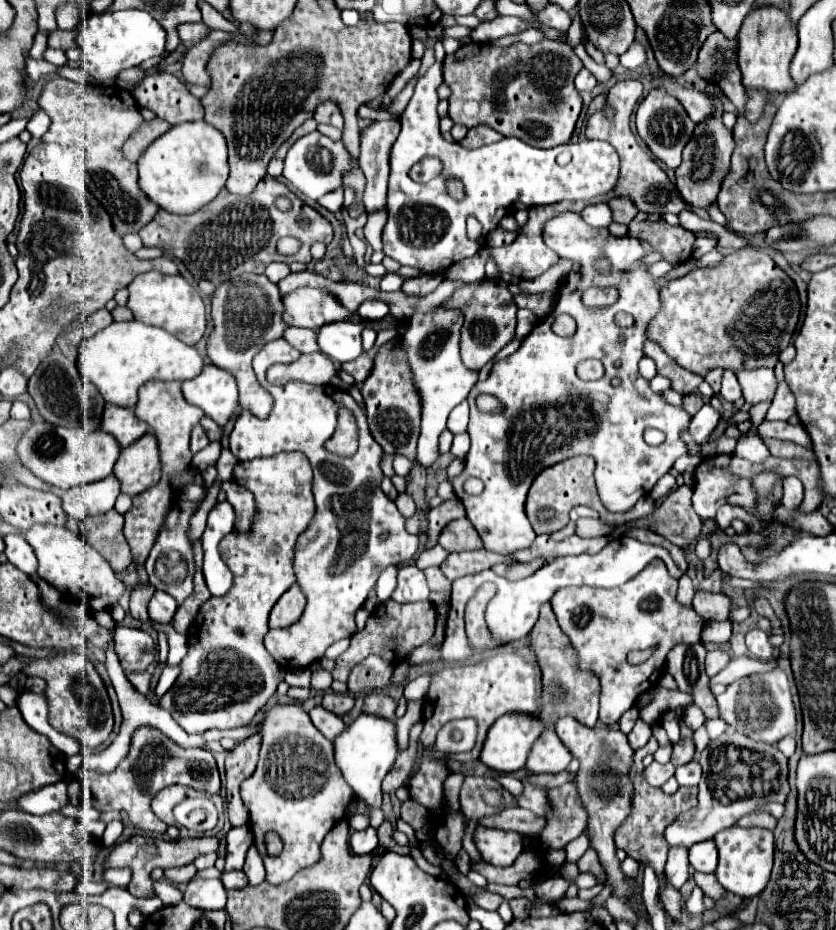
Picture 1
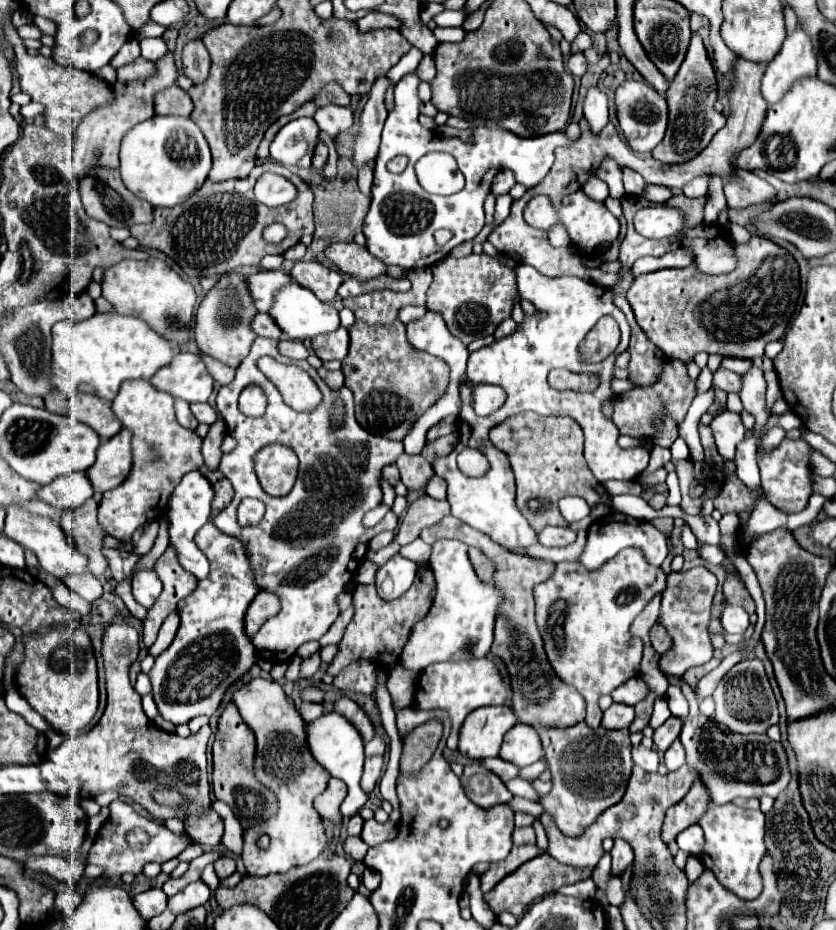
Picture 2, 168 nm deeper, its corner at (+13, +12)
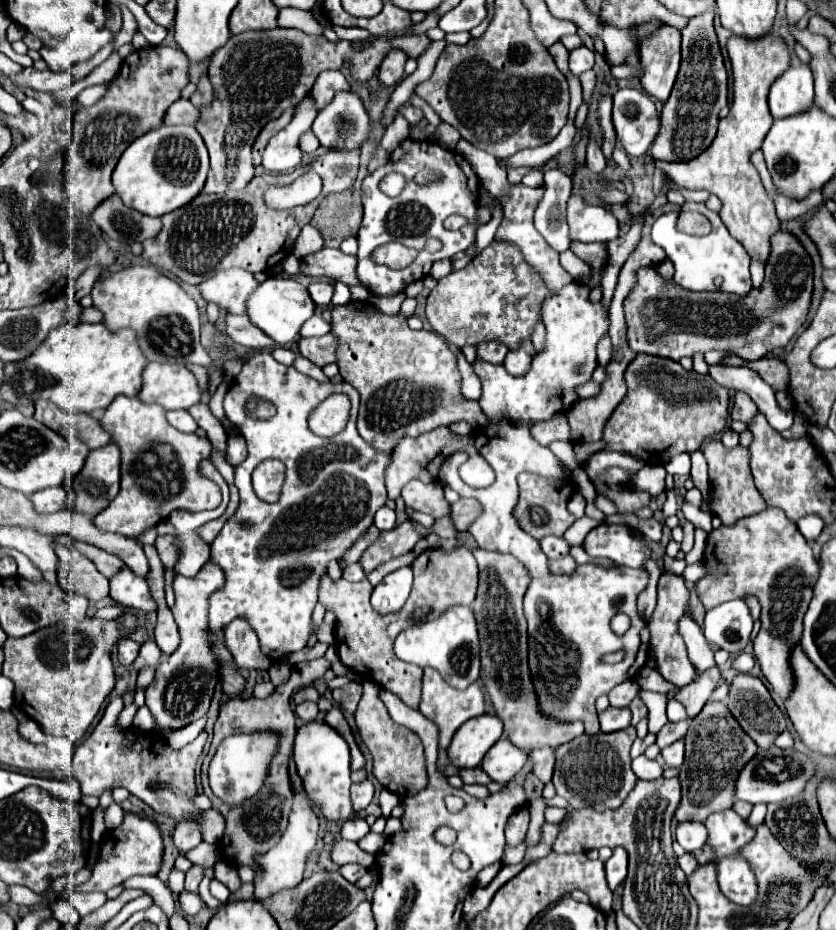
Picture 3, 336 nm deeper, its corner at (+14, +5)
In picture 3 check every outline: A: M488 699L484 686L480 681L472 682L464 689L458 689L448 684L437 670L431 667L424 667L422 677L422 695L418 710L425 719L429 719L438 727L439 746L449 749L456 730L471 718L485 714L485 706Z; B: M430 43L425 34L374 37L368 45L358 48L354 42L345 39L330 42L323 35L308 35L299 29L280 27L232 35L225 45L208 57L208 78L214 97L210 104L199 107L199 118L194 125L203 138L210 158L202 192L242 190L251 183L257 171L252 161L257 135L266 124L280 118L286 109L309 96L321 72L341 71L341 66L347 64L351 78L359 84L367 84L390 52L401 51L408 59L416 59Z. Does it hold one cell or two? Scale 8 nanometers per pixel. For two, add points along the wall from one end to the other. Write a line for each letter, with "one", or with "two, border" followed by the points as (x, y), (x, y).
A: one
B: one

